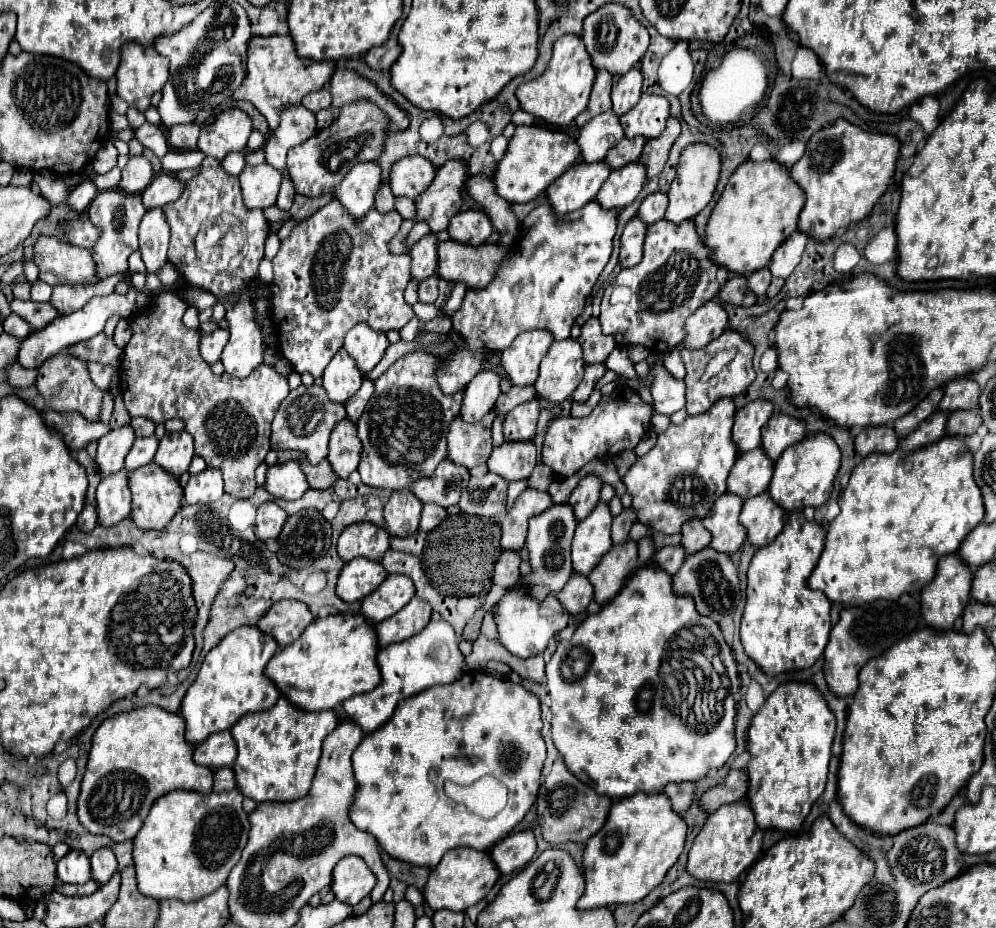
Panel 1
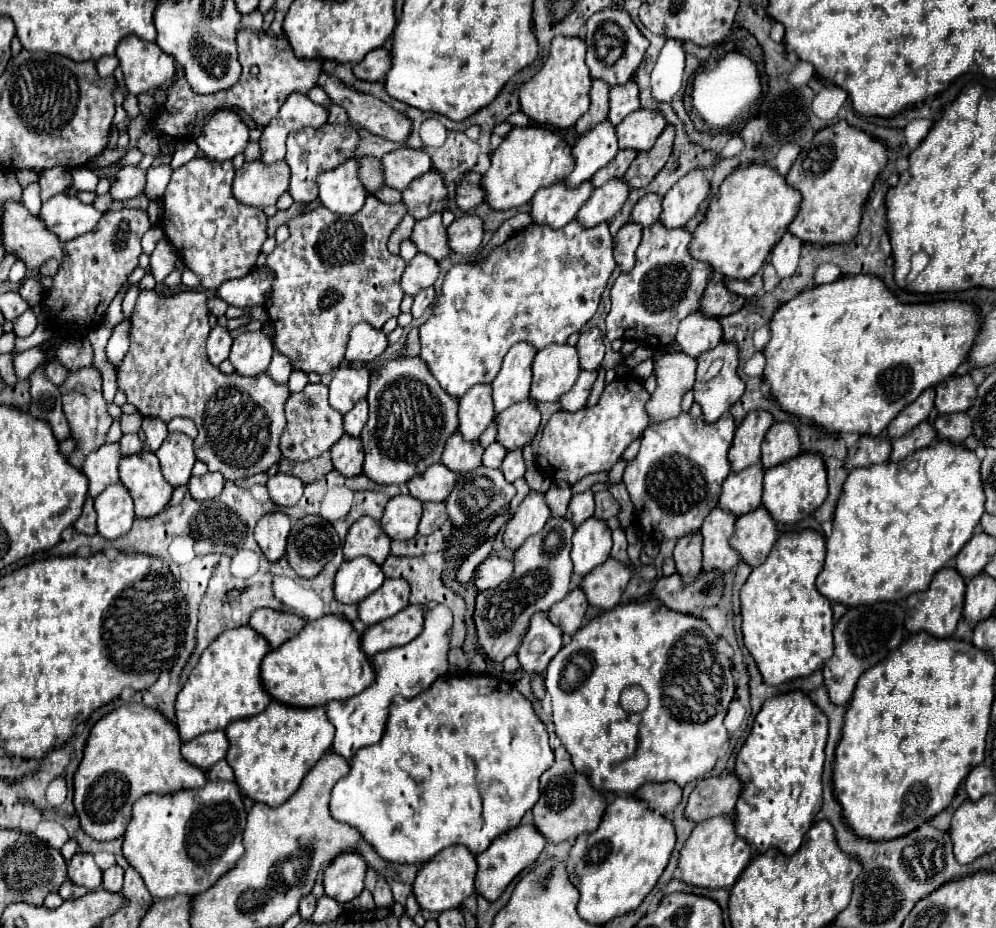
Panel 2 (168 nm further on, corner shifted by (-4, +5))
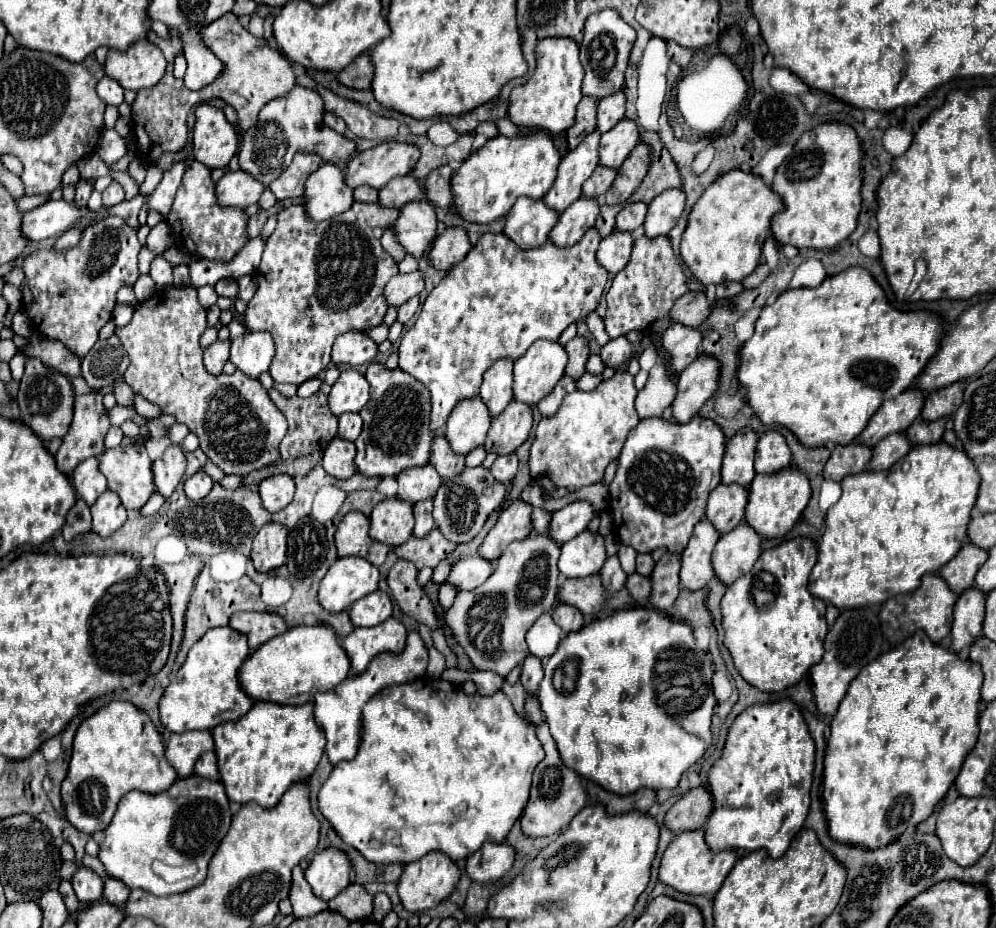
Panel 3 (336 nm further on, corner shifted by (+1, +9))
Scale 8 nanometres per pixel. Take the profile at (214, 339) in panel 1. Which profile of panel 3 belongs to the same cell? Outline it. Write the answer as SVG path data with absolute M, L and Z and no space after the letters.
M217 339L217 341L211 343L209 347L205 347L203 357L205 357L205 367L207 367L207 371L213 373L213 375L219 375L219 373L223 371L225 361L229 359L229 341Z

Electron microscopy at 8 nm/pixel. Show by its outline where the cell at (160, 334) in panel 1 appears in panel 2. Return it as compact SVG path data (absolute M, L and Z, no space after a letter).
M142 291L136 301L130 327L130 351L118 367L118 387L126 393L128 403L136 405L140 415L158 417L168 423L174 417L192 419L198 437L194 439L194 453L208 465L208 471L218 471L228 481L252 477L268 471L282 459L280 435L286 427L284 401L290 395L286 385L274 383L266 373L258 377L244 377L240 373L224 375L208 361L206 339L210 333L208 307L204 291L180 291L174 295L160 295L156 291Z

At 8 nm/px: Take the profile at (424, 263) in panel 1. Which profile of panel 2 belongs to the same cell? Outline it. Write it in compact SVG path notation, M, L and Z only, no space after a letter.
M418 253L416 259L412 259L400 279L402 283L402 291L406 295L416 295L420 289L432 287L434 281L438 277L438 263L434 259L430 259L428 255Z

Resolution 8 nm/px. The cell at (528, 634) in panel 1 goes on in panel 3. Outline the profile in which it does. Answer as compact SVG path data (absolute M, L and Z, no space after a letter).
M527 655L521 667L521 683L527 689L527 693L537 693L539 681L543 679L543 665L541 659L535 655Z

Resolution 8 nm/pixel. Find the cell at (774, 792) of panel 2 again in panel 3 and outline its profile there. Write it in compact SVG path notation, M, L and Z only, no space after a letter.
M791 699L747 707L729 727L723 755L709 771L715 811L705 827L707 845L713 851L767 849L771 857L781 857L809 813L813 767L815 743Z

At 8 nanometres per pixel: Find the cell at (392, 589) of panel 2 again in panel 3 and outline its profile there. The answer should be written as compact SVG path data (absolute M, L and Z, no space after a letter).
M373 591L373 595L367 595L365 599L359 599L349 609L351 623L355 627L373 627L377 623L383 623L393 613L393 603L389 593L385 591Z

